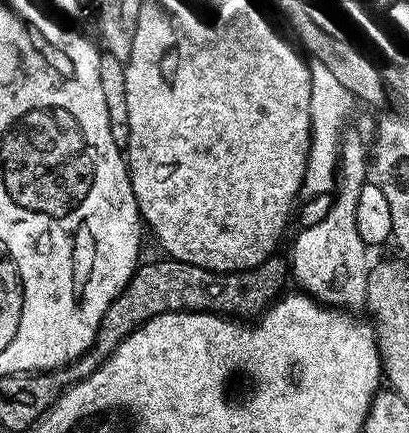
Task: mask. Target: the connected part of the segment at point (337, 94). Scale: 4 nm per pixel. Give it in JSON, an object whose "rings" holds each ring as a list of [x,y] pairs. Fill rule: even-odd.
{"rings":[[[311,60],[311,145],[305,166],[305,178],[299,191],[299,200],[317,198],[317,194],[332,194],[337,187],[339,170],[339,142],[345,131],[347,115],[357,108],[355,97],[337,82],[336,76],[322,62]]]}

